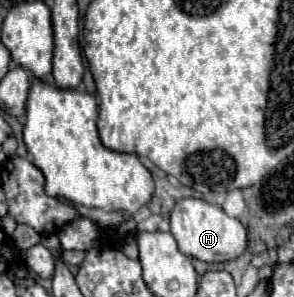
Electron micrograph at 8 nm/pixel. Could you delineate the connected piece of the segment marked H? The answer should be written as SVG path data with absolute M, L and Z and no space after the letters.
M183 198L175 204L171 210L171 234L175 236L183 254L207 264L235 260L247 250L245 226L237 218L227 216L219 206L197 198Z

